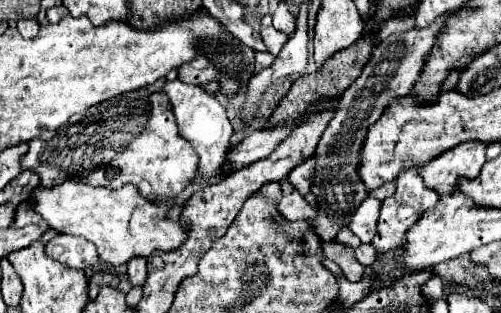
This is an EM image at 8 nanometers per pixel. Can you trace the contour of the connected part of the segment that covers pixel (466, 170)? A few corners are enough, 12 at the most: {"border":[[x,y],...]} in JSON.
{"border":[[475,141],[419,169],[429,189],[449,195],[461,177],[479,177],[485,145]]}

